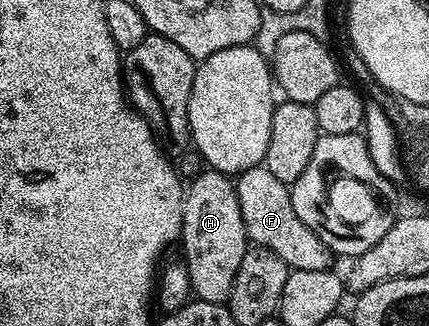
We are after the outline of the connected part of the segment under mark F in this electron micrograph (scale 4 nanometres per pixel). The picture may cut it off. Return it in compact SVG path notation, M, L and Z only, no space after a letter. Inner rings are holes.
M260 165L237 175L236 185L246 236L253 245L276 252L276 256L280 256L280 260L284 260L290 270L331 269L332 252L322 243L318 231L308 228L308 224L304 224L304 220L296 216L287 183L276 180L276 176L272 176L265 165Z

